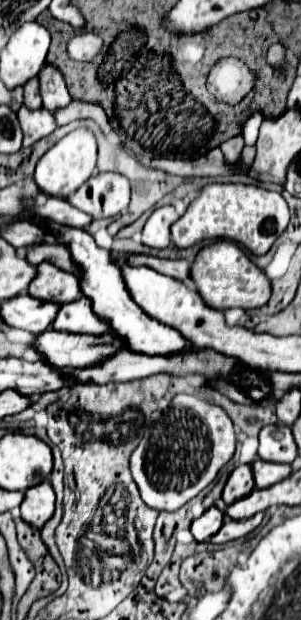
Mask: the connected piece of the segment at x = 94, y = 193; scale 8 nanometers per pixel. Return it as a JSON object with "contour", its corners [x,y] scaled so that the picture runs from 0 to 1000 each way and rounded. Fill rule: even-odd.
{"contour":[[[326,279],[233,315],[226,324],[312,353],[379,350],[432,327],[432,295],[385,279]]]}

